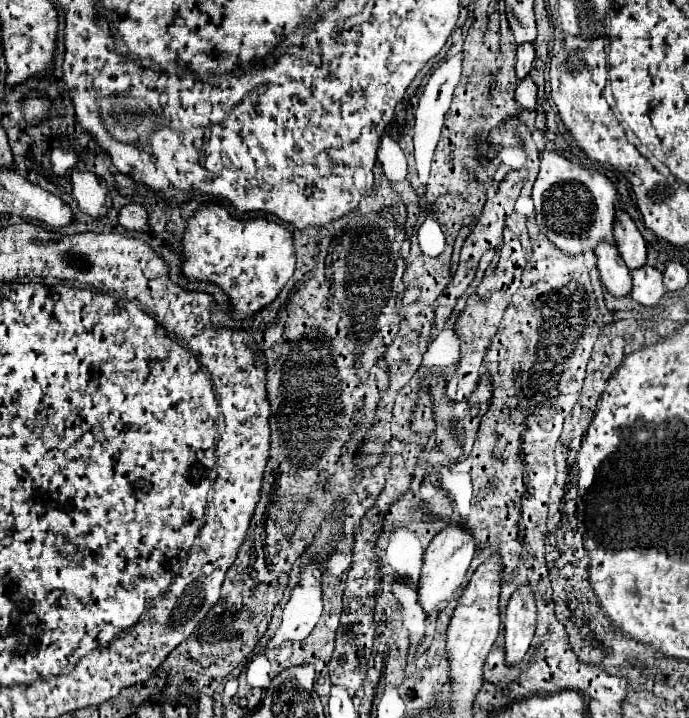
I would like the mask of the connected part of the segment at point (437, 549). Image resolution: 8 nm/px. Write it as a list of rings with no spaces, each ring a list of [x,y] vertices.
[[[448,524],[432,538],[432,542],[426,548],[422,572],[418,578],[418,602],[426,614],[438,612],[442,606],[448,604],[448,600],[464,582],[472,556],[474,556],[474,540],[464,526]]]

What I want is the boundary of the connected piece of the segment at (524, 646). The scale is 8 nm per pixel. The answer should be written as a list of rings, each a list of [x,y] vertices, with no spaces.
[[[528,582],[520,584],[506,608],[504,636],[506,636],[506,662],[518,664],[530,648],[536,626],[536,600]]]

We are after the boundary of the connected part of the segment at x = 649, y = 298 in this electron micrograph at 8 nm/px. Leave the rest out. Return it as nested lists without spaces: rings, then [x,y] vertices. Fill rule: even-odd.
[[[652,266],[634,270],[632,282],[634,282],[632,298],[642,306],[656,306],[666,294],[666,286],[662,284],[662,272]]]

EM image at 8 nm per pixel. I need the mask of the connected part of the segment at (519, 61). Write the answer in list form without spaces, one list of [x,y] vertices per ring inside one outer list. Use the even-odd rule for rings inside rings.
[[[520,44],[518,46],[518,52],[516,52],[516,76],[518,80],[522,80],[530,68],[532,68],[532,62],[534,62],[534,44]]]

